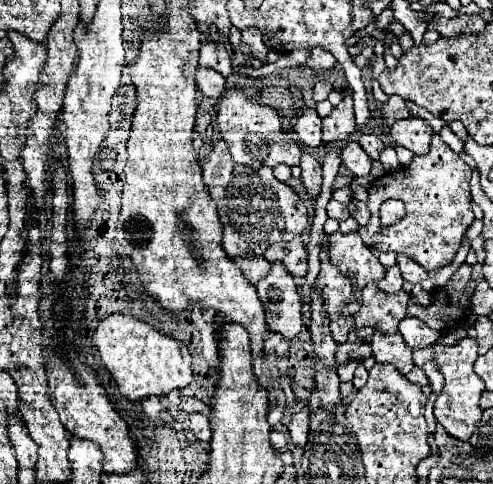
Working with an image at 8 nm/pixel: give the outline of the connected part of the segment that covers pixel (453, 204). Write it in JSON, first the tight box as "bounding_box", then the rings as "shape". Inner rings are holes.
{"bounding_box":[360,134,474,270],"shape":[[[434,134],[430,152],[426,156],[414,156],[408,166],[384,174],[370,184],[366,206],[372,216],[370,222],[360,228],[362,240],[368,246],[378,244],[380,252],[406,254],[426,270],[436,270],[450,264],[450,260],[460,248],[466,228],[474,222],[470,176],[472,168],[442,142],[440,134]],[[388,198],[402,200],[408,208],[408,214],[398,224],[380,228],[380,204]]]}

